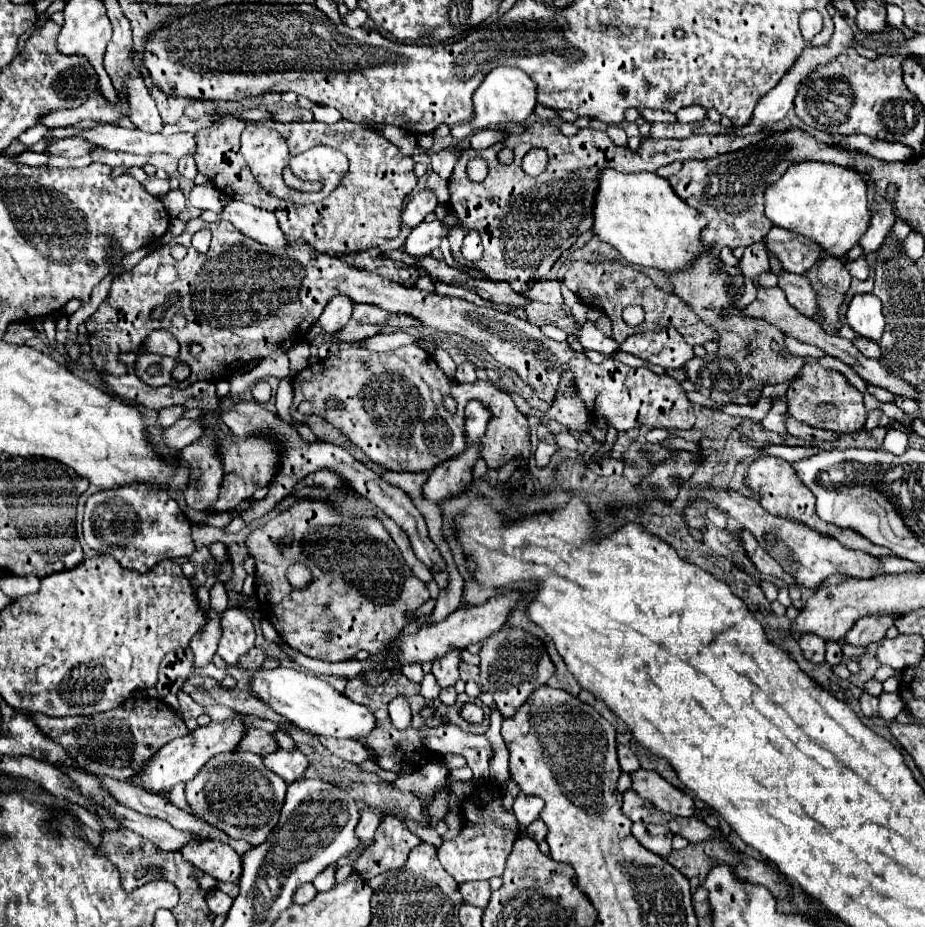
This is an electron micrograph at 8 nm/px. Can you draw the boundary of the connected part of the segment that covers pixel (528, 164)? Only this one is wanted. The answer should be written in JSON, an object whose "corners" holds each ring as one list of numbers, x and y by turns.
{"corners":[[531,149,523,159,523,171,527,175,543,173,545,165,547,165,547,153,543,149]]}

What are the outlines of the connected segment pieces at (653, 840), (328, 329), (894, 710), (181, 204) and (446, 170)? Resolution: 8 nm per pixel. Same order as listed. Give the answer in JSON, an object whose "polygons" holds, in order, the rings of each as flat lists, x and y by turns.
{"polygons":[[[633,823,633,837,637,841,641,841,643,847,647,847,649,851,667,857,673,847,671,847,671,839,673,839,673,831,665,825,645,825,645,823]],[[339,293,337,297,333,297,327,303,327,307,321,313,317,325,323,329,323,333,327,337,333,337,333,335,337,335,349,323,351,311,353,311,353,301,349,301,349,297]],[[881,693,881,697,879,697,879,717,883,717,885,721,893,721,903,709,905,707,903,707,901,697,897,693]],[[179,189,169,191,169,193,163,197,163,205,165,205,165,209,169,209,171,217,177,217,177,215,185,209,185,197,183,197,183,193,181,193]],[[432,150,428,151,429,156,431,157,431,169,441,177,441,179,449,179,451,173,453,173,453,167,455,167,455,161,457,157,461,155,459,151,439,151,435,153]]]}

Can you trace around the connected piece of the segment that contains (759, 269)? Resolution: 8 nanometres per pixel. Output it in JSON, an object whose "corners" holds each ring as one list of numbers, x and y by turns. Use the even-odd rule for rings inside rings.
{"corners":[[763,240,757,241,753,247,745,249,743,259,739,261,739,269,743,271,745,277,749,279,757,279,761,273,771,271,769,267,769,255,767,255,767,247]]}

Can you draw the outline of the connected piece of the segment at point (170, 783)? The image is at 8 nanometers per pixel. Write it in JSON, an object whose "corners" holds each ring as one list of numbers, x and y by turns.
{"corners":[[235,713,225,721,211,721,205,727,197,727,195,731,189,731,185,737,173,739,165,747,161,747,157,755,147,765,143,765,141,773,131,779,131,783,147,789,149,793,169,793,179,781,191,781,199,773,199,769,217,753,235,751,247,729,249,725,245,723,243,713]]}

